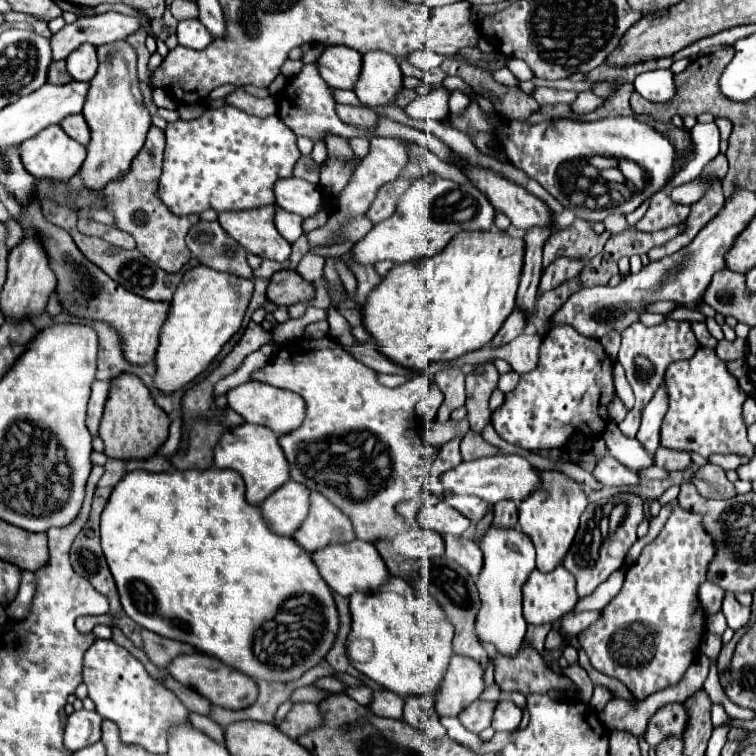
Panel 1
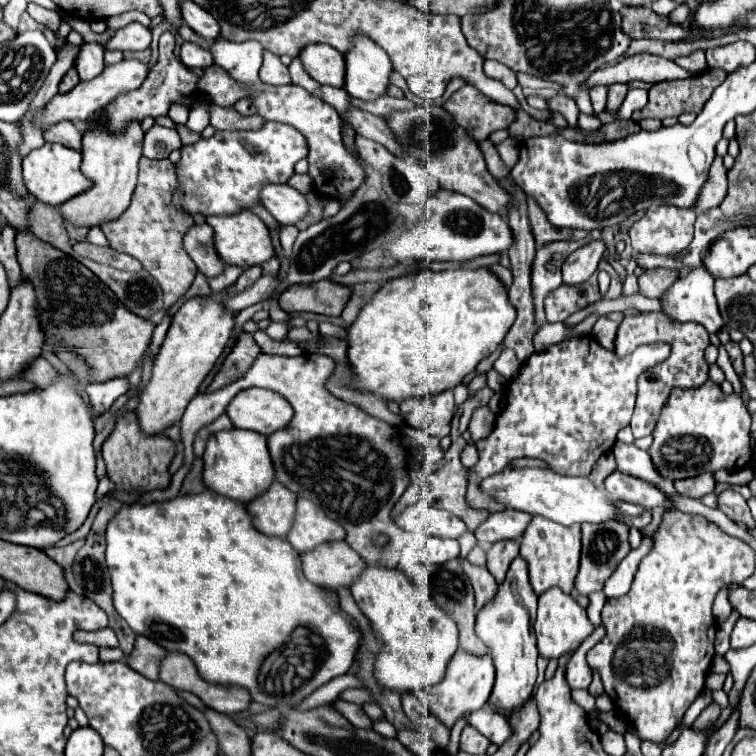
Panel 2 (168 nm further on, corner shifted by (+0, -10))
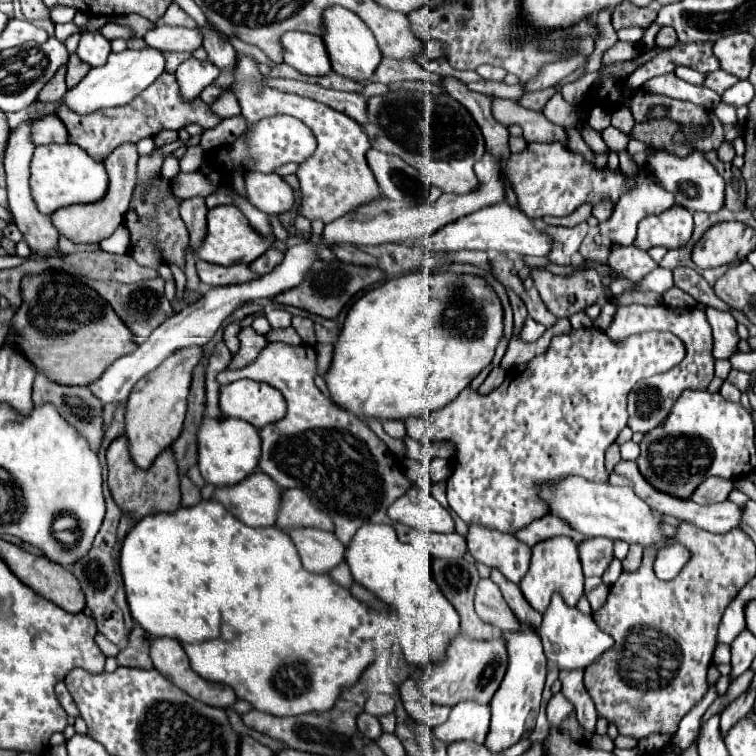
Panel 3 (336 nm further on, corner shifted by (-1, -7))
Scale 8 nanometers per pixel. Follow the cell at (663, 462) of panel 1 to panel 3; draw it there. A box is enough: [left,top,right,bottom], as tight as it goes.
[692,477,734,505]

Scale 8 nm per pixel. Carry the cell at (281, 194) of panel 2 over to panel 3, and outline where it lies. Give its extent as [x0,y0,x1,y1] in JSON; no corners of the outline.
[246,173,294,215]

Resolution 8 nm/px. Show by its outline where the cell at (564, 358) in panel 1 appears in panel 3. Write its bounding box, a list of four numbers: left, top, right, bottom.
[406,329,684,533]

